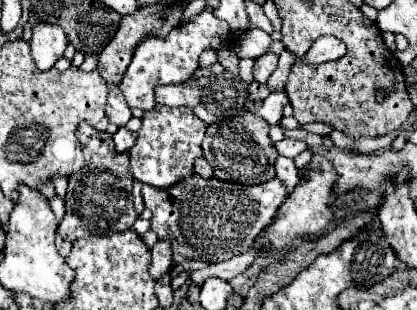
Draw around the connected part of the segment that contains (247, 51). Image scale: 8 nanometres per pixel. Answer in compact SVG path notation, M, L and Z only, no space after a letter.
M253 29L249 33L245 33L243 37L239 37L239 41L235 43L235 53L243 59L243 57L251 57L255 59L257 55L263 55L269 45L273 43L271 35L265 33L265 31L259 31L259 29Z

